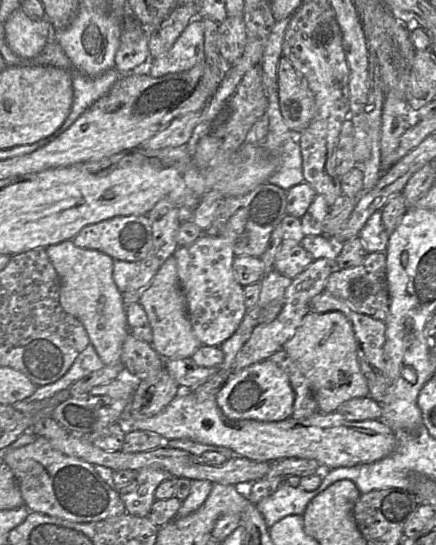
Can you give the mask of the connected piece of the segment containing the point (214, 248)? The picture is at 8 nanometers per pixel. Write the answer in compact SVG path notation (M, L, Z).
M239 208L227 221L225 231L221 236L202 234L192 244L178 247L173 254L176 259L178 279L186 298L187 313L192 330L202 345L220 347L235 333L248 310L244 304L244 289L237 282L232 267L235 258L234 243L244 231L246 221L247 210Z

